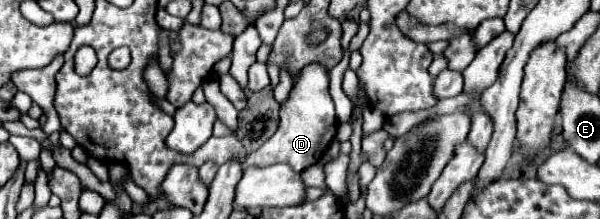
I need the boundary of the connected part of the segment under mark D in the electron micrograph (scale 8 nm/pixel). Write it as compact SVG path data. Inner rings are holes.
M307 65L307 69L299 73L289 99L281 107L279 129L271 139L267 139L267 143L259 151L247 155L243 167L247 165L267 167L275 163L287 163L297 173L301 173L303 169L315 165L321 159L335 133L337 133L337 117L333 99L329 95L329 71L325 71L321 65Z

